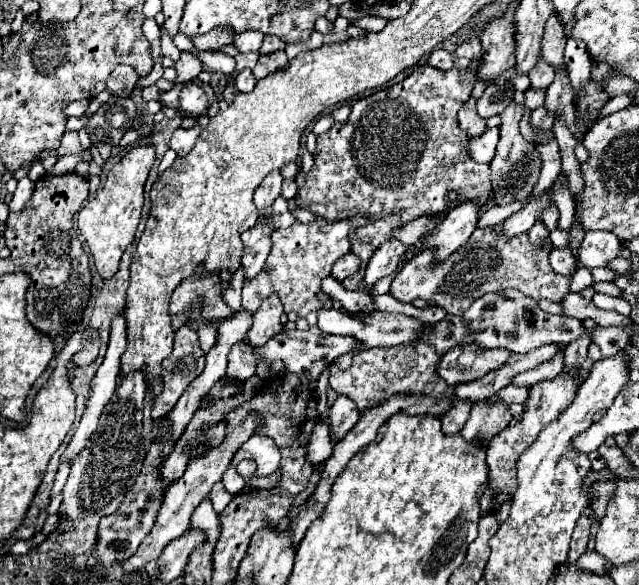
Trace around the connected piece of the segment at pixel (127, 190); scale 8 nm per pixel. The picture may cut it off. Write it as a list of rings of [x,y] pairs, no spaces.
[[[150,144],[134,146],[120,162],[112,166],[104,186],[96,192],[96,196],[88,198],[76,214],[78,230],[86,238],[90,254],[94,256],[96,270],[100,272],[102,278],[112,278],[116,274],[124,250],[134,240],[144,204],[144,182],[148,178],[152,164],[154,164],[154,146]]]

